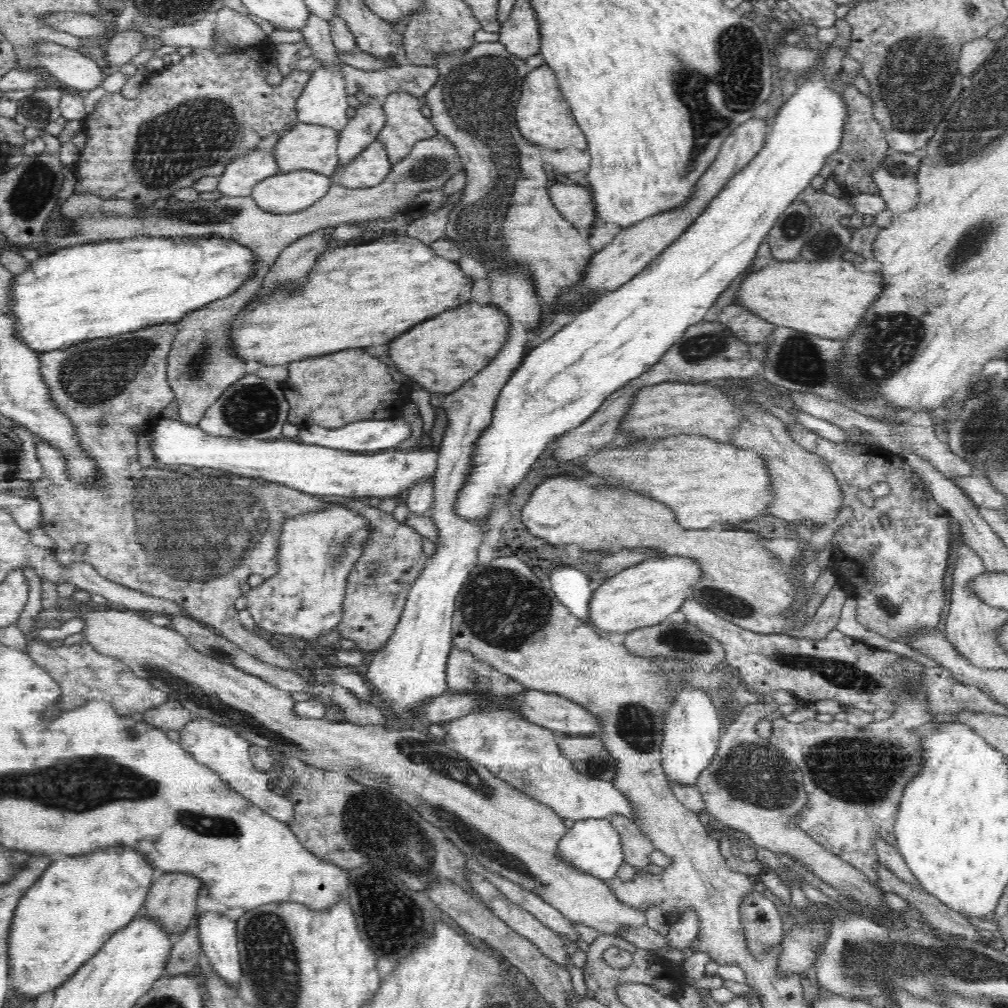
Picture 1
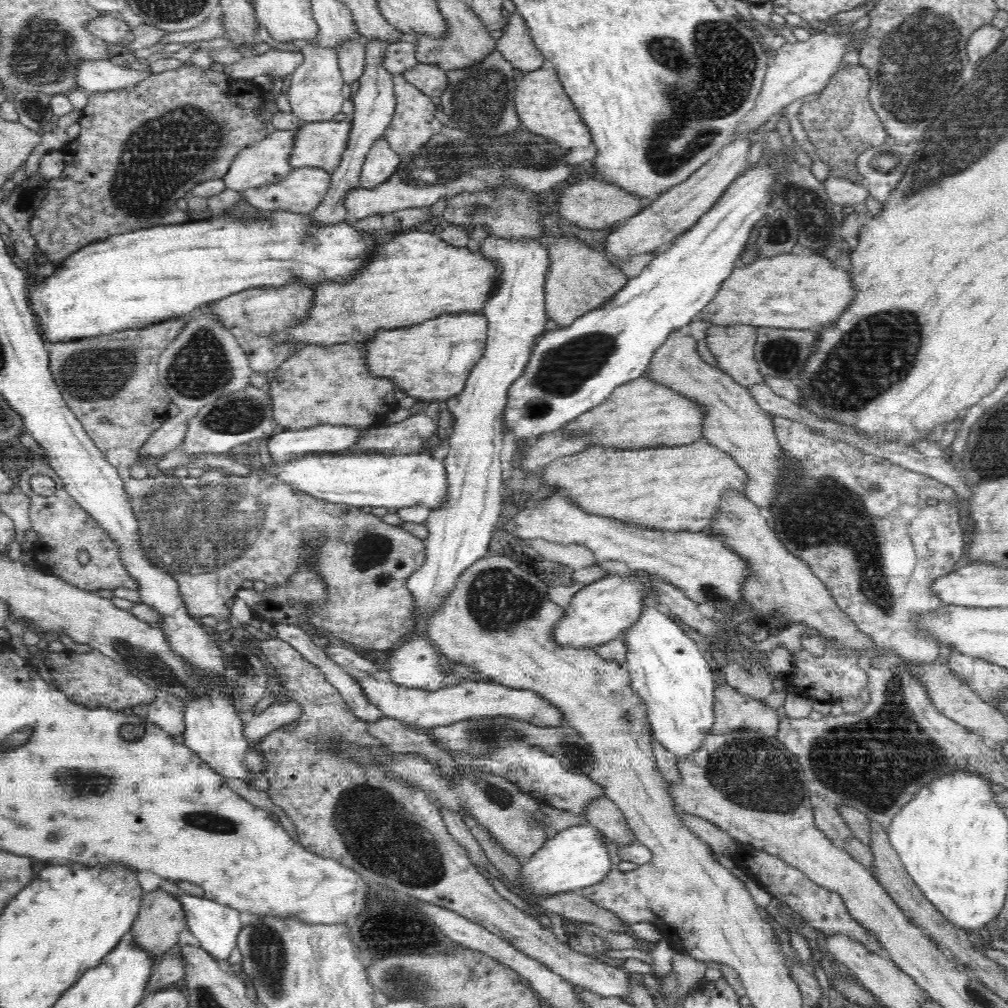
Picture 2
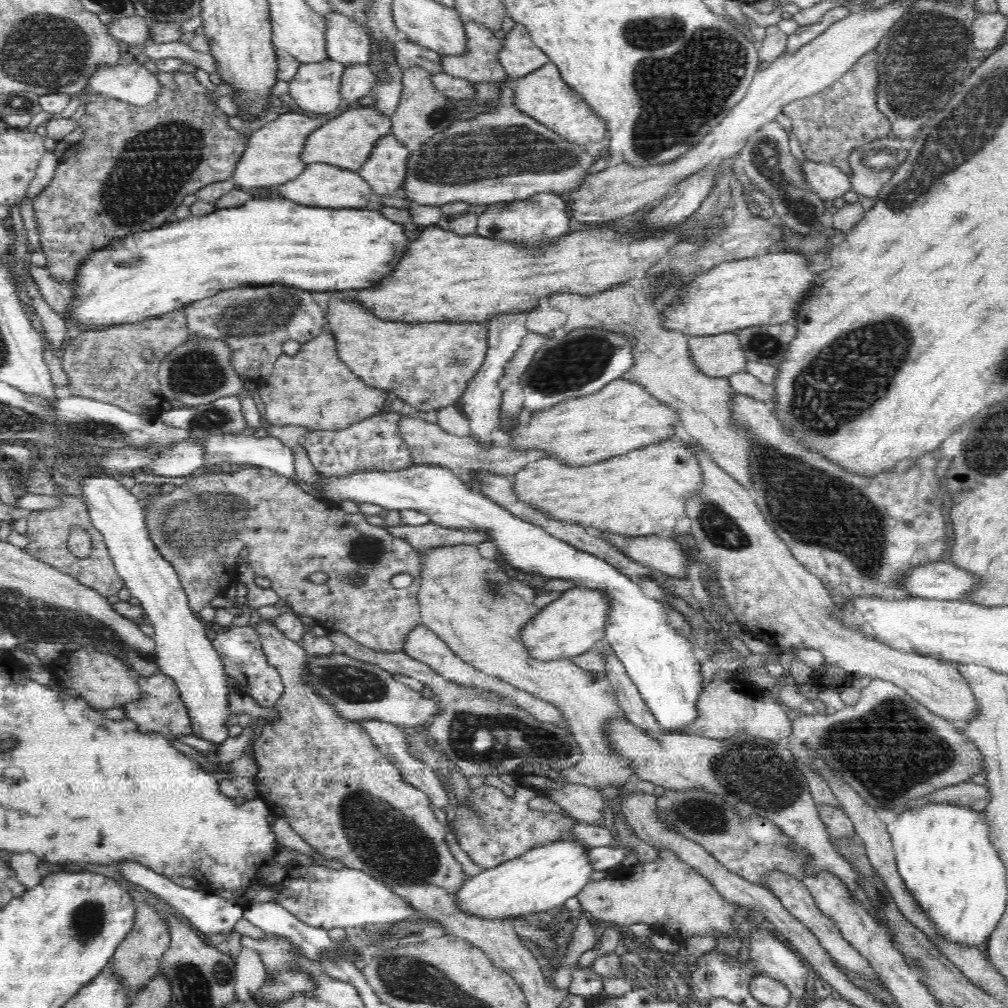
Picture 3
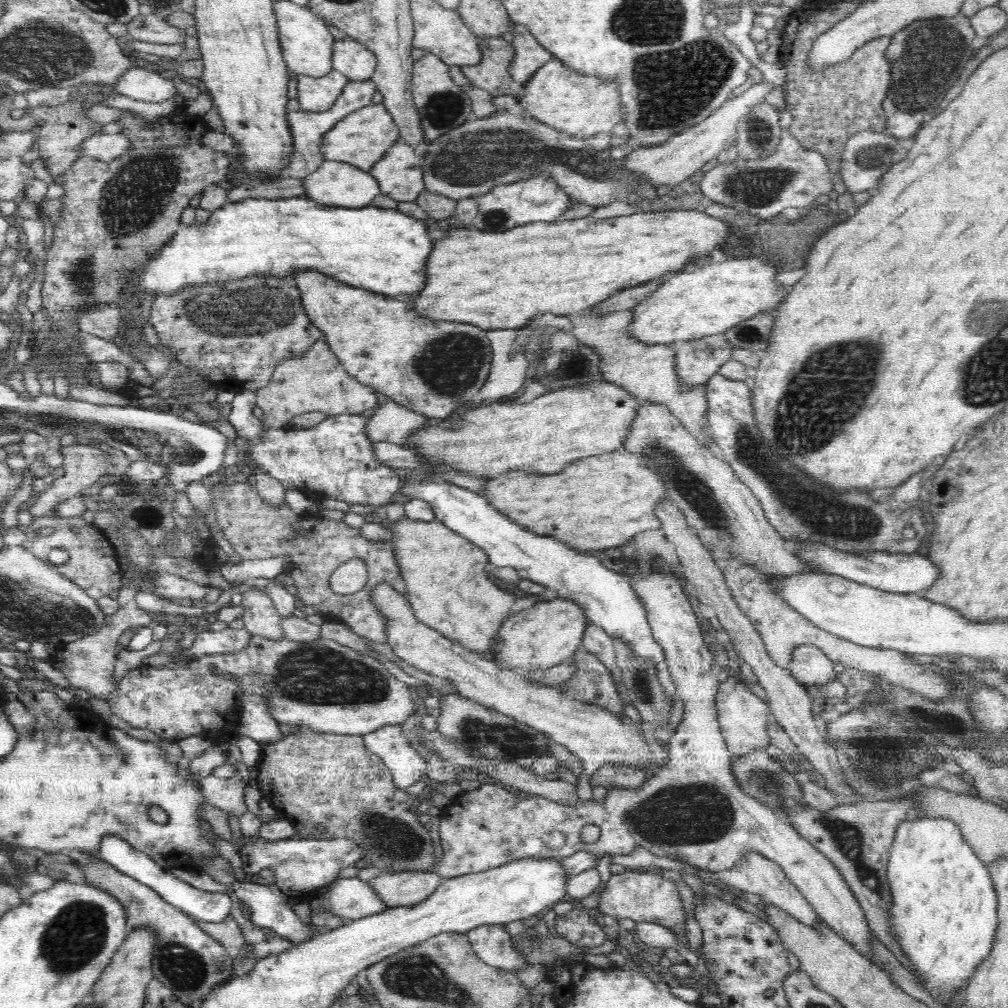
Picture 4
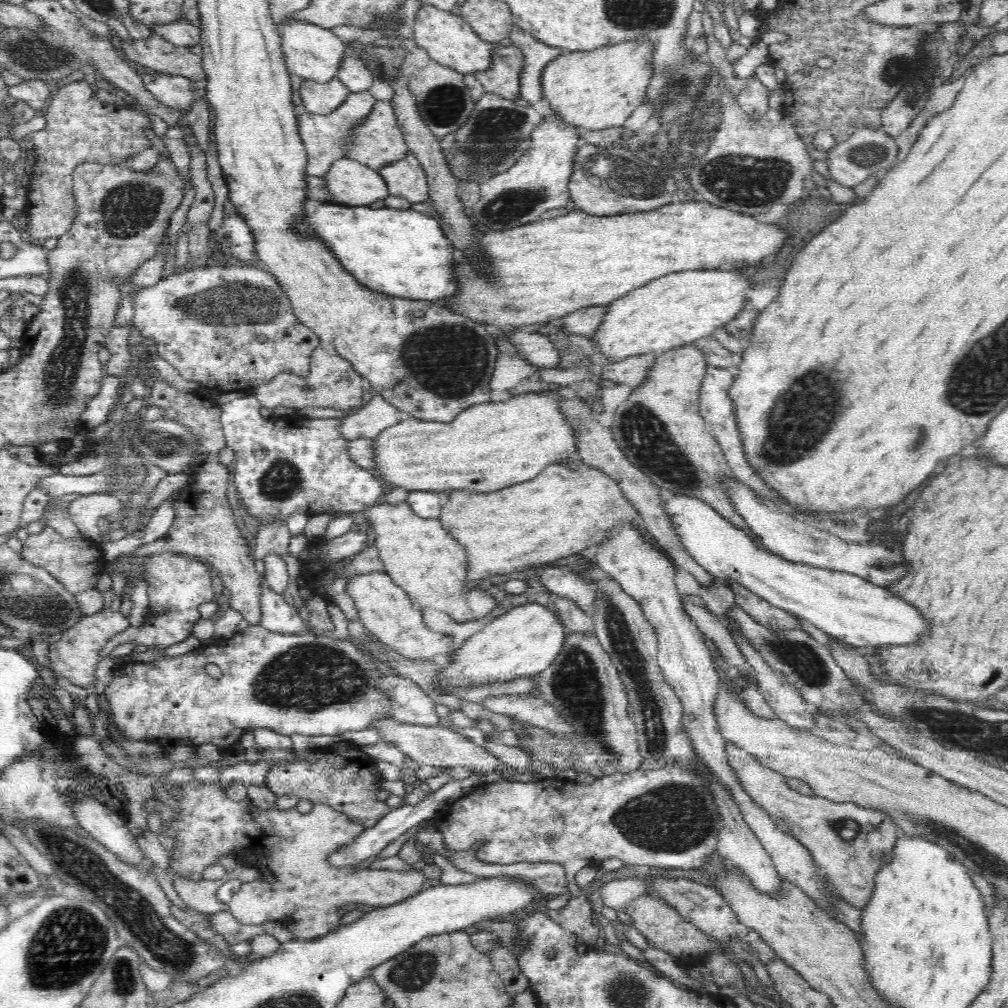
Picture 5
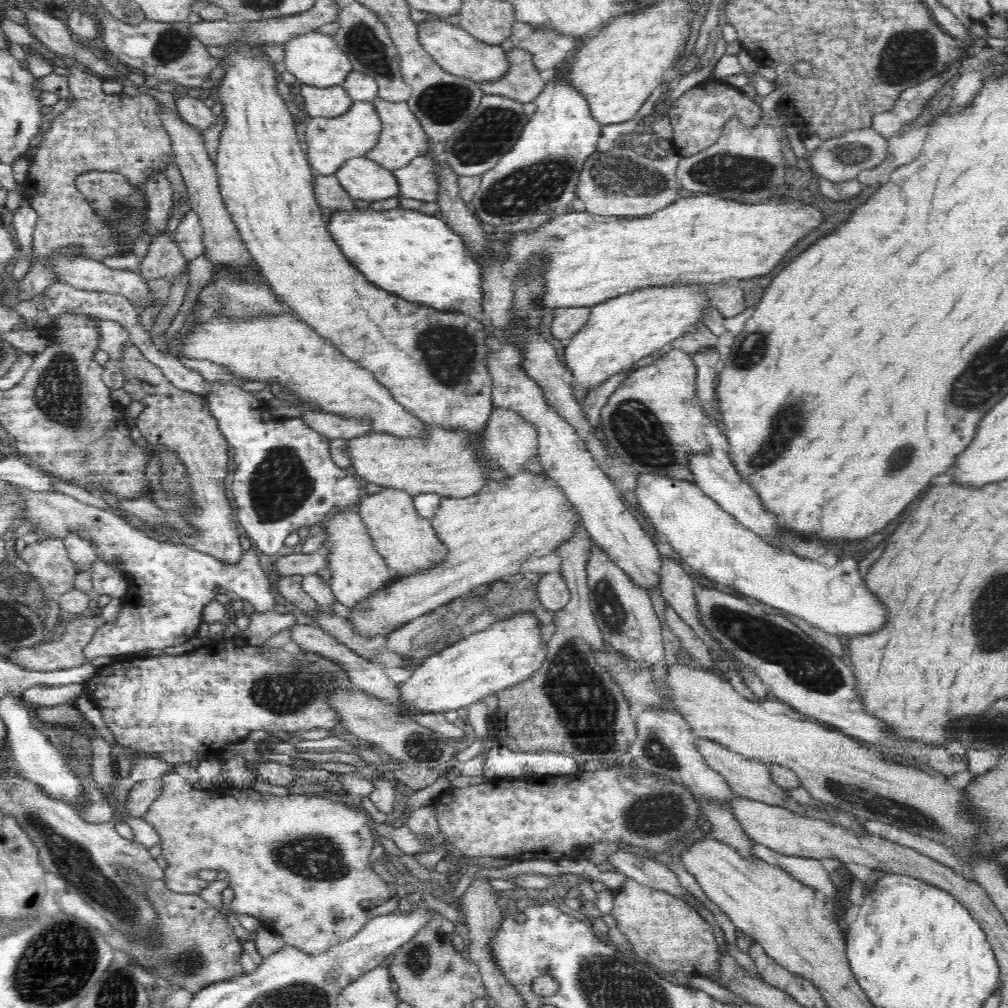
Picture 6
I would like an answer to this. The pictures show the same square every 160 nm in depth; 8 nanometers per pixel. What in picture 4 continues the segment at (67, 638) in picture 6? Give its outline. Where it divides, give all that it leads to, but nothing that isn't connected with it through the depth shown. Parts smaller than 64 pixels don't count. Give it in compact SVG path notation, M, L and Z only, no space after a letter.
M123 586L117 596L119 610L114 612L114 614L106 615L106 626L104 628L100 628L96 634L90 634L90 636L80 640L74 640L74 642L59 644L56 647L56 651L48 661L55 669L60 671L66 678L66 681L74 686L74 688L87 690L94 696L98 696L106 701L110 698L110 694L118 688L118 684L114 683L114 666L117 655L115 646L117 645L118 638L128 628L134 627L137 629L148 626L152 622L150 611L141 610L137 606L135 602L136 595L137 590L134 587Z

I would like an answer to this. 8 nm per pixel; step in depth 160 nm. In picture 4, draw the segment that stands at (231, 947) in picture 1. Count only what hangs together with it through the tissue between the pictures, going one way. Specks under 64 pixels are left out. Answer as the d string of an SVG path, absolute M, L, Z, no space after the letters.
M113 833L108 834L108 836L102 836L98 855L100 859L106 860L108 864L118 868L120 872L139 880L142 884L155 890L166 902L197 920L218 923L224 922L228 916L231 916L232 901L230 901L230 897L227 894L208 892L192 887L190 884L178 879L170 871L163 869L157 861L145 852L140 852L132 844L122 840L120 836L114 836Z

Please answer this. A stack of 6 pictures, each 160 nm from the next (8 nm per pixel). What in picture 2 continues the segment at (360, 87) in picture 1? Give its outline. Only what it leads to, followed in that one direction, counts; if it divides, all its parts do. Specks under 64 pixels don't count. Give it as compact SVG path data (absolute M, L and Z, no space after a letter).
M419 63L418 66L402 72L402 77L410 84L415 85L426 96L438 99L448 88L449 72L442 70L438 66Z

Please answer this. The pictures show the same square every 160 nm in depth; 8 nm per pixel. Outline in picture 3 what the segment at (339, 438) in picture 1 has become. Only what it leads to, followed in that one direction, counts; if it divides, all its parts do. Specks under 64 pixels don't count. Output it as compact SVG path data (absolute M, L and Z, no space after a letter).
M253 433L250 435L242 434L222 434L206 436L206 438L196 438L206 449L204 454L204 466L216 466L216 464L226 464L228 462L236 468L240 464L251 464L255 467L264 467L274 470L274 472L292 479L294 483L297 481L294 478L296 475L296 468L294 467L294 450L288 448L277 437L267 435L266 437L257 438Z

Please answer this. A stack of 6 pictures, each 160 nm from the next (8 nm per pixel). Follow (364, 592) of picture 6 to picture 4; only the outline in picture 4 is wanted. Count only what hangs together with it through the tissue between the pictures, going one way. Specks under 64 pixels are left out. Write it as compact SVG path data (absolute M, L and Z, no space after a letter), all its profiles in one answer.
M384 582L384 584L376 584L372 588L371 603L376 608L379 608L378 611L382 611L382 616L386 619L386 640L396 656L430 675L445 679L449 678L452 686L456 686L456 690L463 697L472 699L474 702L487 707L492 707L506 716L546 733L550 740L566 746L570 752L578 756L583 764L583 771L577 777L579 783L574 787L576 787L576 791L578 791L578 795L582 800L592 800L592 788L589 784L589 778L598 768L602 768L602 764L626 764L631 768L641 765L646 769L650 768L650 764L656 764L658 768L662 768L670 758L668 743L661 744L655 737L647 738L642 733L642 730L640 731L636 724L632 722L631 713L620 719L618 715L610 714L608 710L602 710L600 707L590 706L590 704L570 698L556 687L552 688L551 686L530 683L524 677L524 673L502 668L495 661L491 662L485 657L478 656L476 652L470 652L468 648L461 646L457 640L450 640L449 637L418 620L411 605L407 602L407 598L398 593L398 590L392 588L389 584Z

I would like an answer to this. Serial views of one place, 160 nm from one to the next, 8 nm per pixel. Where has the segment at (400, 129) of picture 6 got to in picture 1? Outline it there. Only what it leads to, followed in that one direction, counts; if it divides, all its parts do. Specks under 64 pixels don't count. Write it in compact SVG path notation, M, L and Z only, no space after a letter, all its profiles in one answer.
M296 123L297 126L282 134L272 150L276 156L277 174L310 170L330 176L338 168L337 142L340 133L336 129L322 125Z

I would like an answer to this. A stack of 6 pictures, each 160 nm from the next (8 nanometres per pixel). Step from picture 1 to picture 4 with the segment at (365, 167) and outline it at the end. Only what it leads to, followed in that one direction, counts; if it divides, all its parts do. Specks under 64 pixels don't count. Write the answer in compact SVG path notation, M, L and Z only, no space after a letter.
M401 138L389 148L369 173L379 182L380 193L400 202L415 202L425 191L421 157Z

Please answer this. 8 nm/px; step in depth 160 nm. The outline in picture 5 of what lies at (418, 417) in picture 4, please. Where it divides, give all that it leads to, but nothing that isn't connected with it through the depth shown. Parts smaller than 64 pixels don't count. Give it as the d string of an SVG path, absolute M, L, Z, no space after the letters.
M376 395L352 415L340 419L340 433L348 440L357 438L375 439L386 428L402 422L403 415L384 397Z

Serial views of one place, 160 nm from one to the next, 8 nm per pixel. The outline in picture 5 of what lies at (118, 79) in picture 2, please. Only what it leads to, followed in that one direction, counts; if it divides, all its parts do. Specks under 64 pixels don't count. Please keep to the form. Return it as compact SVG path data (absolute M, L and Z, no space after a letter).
M152 74L141 75L145 88L156 97L160 103L177 111L188 112L194 101L192 82L184 76Z

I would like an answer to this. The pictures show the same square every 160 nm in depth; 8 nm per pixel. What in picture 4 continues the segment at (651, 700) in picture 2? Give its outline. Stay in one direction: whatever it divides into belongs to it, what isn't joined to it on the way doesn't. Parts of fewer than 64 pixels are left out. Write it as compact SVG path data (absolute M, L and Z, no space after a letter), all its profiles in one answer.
M409 478L400 488L400 498L414 500L421 498L432 504L436 520L446 527L464 536L469 542L482 548L489 563L498 567L511 567L518 572L520 579L530 579L546 588L558 591L558 598L572 600L586 613L592 623L606 631L608 636L621 637L625 644L641 660L654 660L658 670L658 682L664 688L669 700L678 700L678 691L674 688L667 664L663 660L662 648L651 634L650 623L646 622L646 612L635 595L630 580L622 574L608 570L594 553L575 551L566 544L546 536L536 536L512 523L506 515L494 510L480 494L470 492L454 484L440 482L436 479Z

